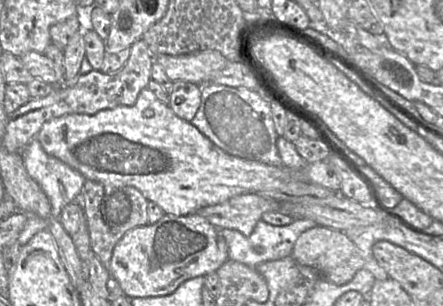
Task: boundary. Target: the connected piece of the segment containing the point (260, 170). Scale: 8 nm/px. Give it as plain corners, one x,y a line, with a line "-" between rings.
145,88
139,94
136,102
132,106
119,106
112,109
102,110
95,114
67,114
58,118
51,119
45,122
35,138
43,148
43,150
50,156
53,156
63,163
67,164
74,170
78,171
86,180
99,182
105,186
123,187
132,186
138,189
142,195
149,201
157,204
165,214
172,214
175,216
186,216
195,213
198,209
223,203
235,196
244,194
257,194
265,188
272,188
283,183
289,182
310,182
330,189
334,192
339,192
341,187
341,178
337,172
329,165
326,160
308,164
302,171
292,171
284,166
276,167
262,164
255,161
244,160
238,157
231,156
214,145
205,135
203,135
190,122
180,119
174,114
171,108
159,101
155,94

